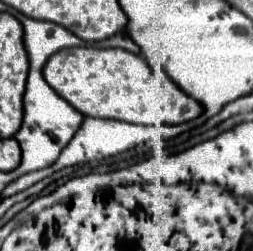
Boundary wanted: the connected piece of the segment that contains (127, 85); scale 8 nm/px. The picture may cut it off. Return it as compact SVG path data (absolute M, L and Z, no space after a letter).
M66 48L44 66L46 82L78 112L94 118L114 118L132 124L184 124L198 118L204 108L182 92L166 72L156 76L142 56L122 48Z

